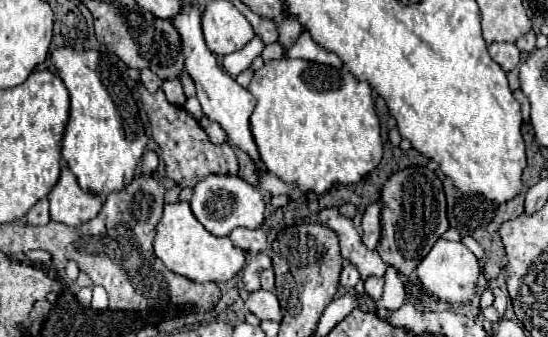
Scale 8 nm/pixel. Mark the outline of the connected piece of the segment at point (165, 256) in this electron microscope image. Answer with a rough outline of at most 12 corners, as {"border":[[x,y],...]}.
{"border":[[189,203],[167,205],[155,255],[195,283],[223,283],[245,251],[211,235]]}

